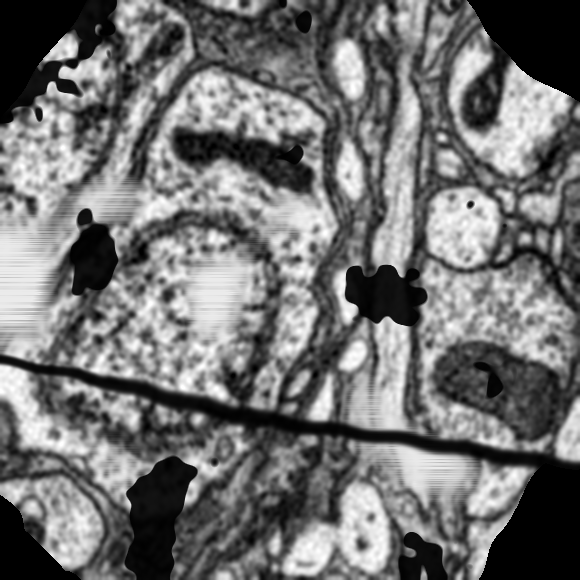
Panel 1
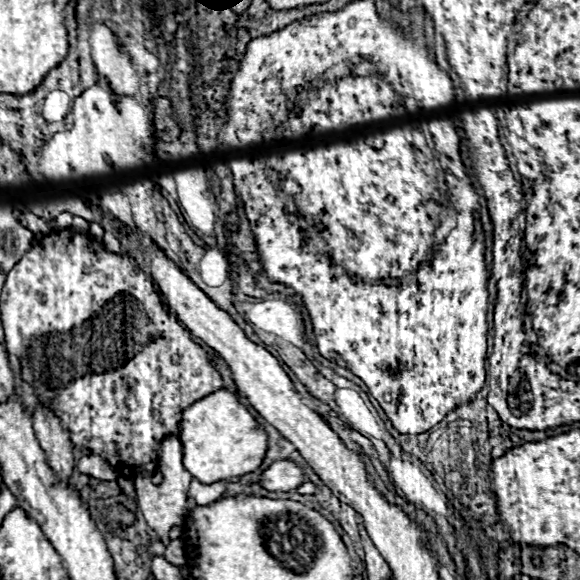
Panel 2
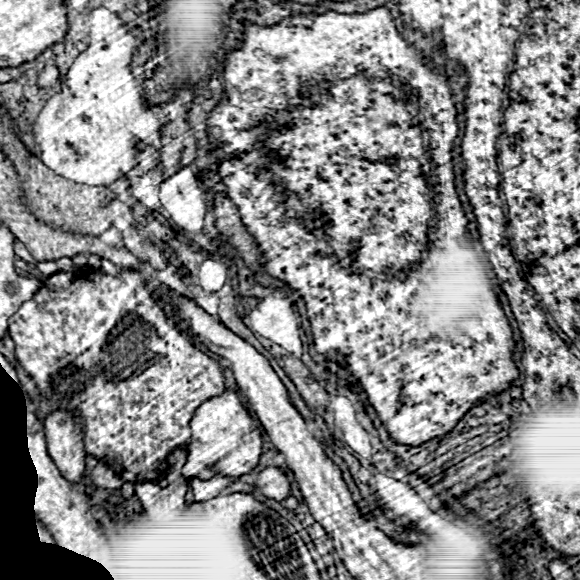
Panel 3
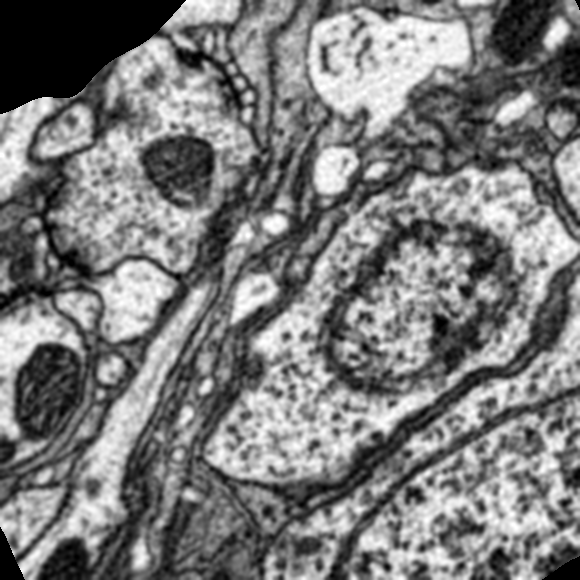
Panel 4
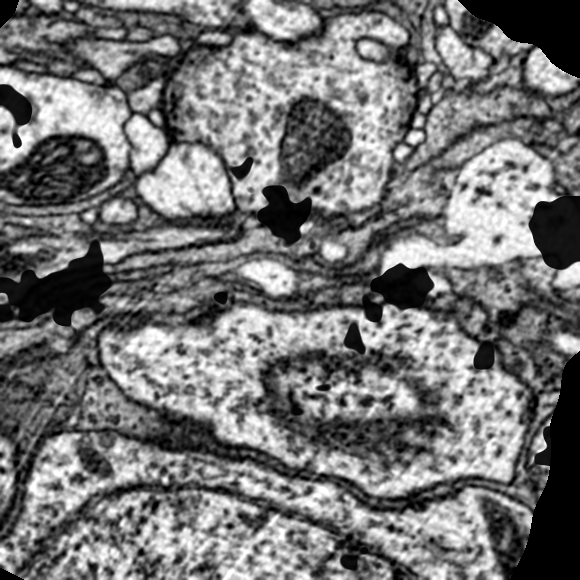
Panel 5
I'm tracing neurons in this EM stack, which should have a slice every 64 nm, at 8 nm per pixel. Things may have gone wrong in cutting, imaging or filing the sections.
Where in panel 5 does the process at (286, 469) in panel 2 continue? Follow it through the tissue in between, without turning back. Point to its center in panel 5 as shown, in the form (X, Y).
(118, 210)

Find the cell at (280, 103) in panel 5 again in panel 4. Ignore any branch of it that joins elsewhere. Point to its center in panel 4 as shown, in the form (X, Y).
(170, 154)

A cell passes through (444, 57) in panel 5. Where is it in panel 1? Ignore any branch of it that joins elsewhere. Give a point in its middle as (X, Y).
(503, 473)

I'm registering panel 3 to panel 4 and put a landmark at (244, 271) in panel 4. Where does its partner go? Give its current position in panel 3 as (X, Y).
(250, 318)

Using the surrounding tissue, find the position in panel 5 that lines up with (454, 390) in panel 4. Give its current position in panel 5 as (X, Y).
(313, 477)

